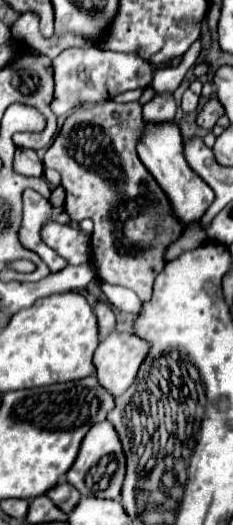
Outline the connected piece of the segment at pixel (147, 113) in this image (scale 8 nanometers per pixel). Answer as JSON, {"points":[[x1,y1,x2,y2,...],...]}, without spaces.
{"points":[[171,93,155,95,155,99,143,107,143,119,145,123,169,123,175,117,175,109]]}

